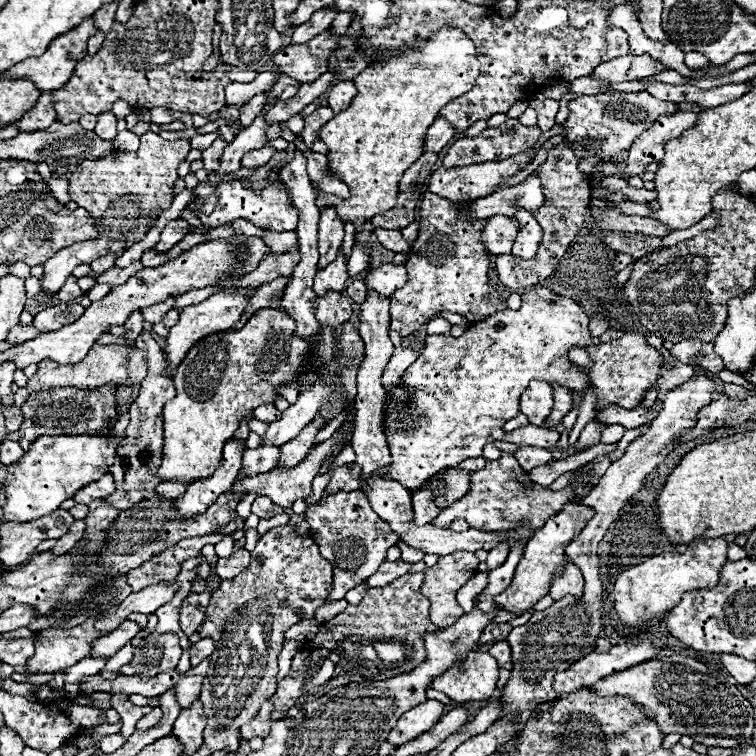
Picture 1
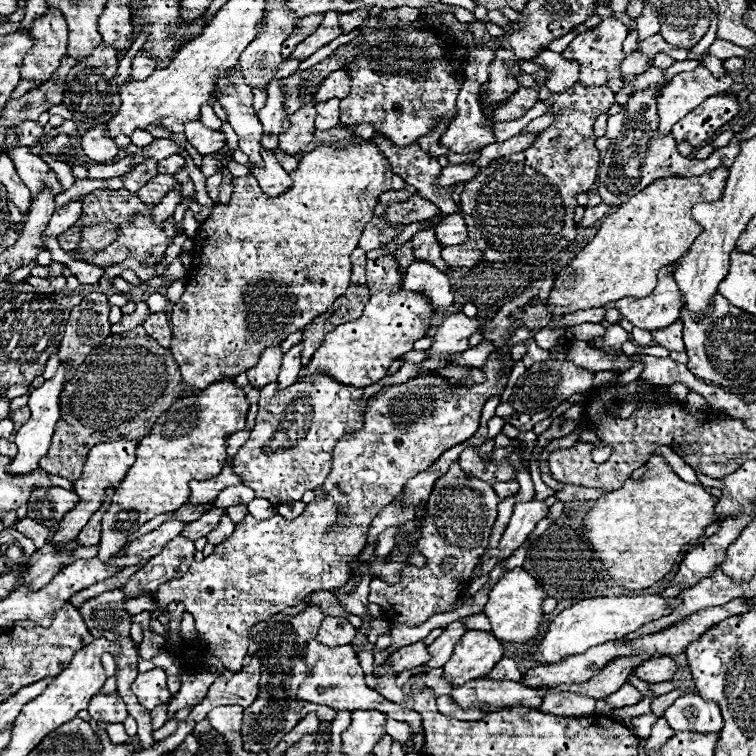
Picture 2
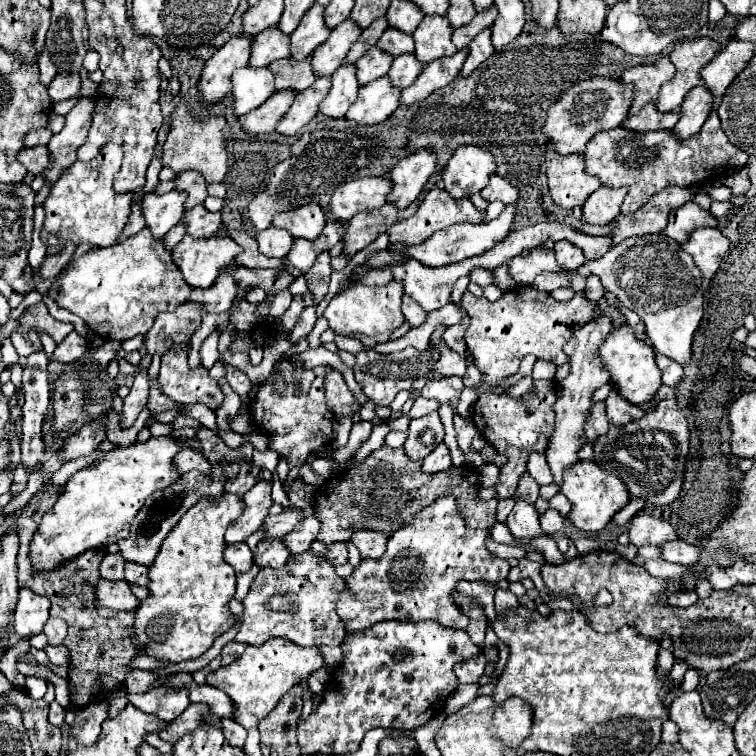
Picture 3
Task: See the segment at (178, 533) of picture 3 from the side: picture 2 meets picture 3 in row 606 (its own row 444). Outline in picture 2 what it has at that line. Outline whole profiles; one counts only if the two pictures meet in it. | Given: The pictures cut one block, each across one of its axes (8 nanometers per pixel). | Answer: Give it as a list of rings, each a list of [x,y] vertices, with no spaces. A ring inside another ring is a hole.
[[[222,380],[210,384],[206,390],[202,390],[198,396],[186,396],[180,402],[172,404],[158,420],[154,422],[152,430],[138,442],[136,448],[136,462],[128,470],[126,478],[122,484],[116,488],[112,496],[112,504],[108,506],[108,512],[104,512],[100,524],[102,524],[102,538],[98,544],[98,558],[108,562],[120,548],[124,548],[130,540],[130,536],[148,520],[152,520],[158,514],[174,512],[180,506],[188,502],[190,488],[188,482],[192,480],[208,480],[210,476],[216,476],[220,468],[226,464],[226,448],[228,448],[228,438],[240,430],[244,430],[246,422],[246,412],[248,412],[248,400],[244,396],[244,390],[236,388],[232,380]]]

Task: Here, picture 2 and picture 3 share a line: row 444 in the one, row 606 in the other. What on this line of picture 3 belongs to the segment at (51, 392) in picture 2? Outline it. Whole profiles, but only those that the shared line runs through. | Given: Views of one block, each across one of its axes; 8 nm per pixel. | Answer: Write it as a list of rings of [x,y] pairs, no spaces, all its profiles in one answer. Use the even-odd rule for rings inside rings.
[[[20,588],[20,600],[14,614],[14,632],[20,636],[34,636],[44,630],[50,602],[34,594],[30,588]]]

